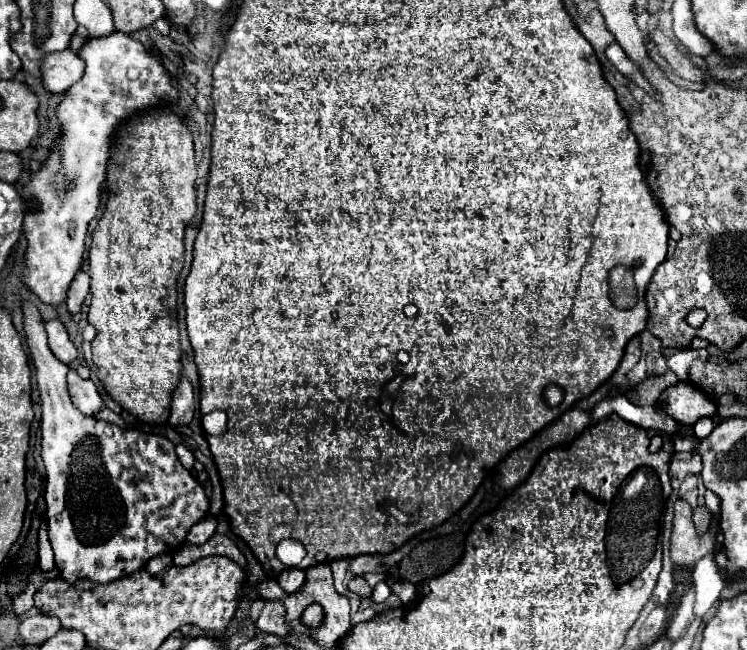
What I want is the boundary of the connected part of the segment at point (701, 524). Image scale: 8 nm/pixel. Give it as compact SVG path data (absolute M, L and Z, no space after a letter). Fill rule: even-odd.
M697 507L693 511L693 523L697 527L697 533L703 535L709 529L709 525L711 525L711 513L709 513L709 509L707 507Z

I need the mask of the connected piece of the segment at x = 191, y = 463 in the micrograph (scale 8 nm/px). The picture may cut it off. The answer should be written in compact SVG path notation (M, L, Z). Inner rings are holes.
M177 445L177 457L183 463L183 467L193 471L193 467L195 467L195 455L185 445Z

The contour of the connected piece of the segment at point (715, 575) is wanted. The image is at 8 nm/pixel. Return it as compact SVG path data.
M705 555L693 569L693 583L695 583L695 607L693 613L697 619L703 619L703 615L719 601L719 595L725 587L725 577L721 569L715 563L715 555Z

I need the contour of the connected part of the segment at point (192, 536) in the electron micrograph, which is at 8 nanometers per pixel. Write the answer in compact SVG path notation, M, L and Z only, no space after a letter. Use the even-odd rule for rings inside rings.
M207 515L199 523L195 523L195 527L191 527L191 531L187 533L185 545L201 545L209 541L209 537L215 533L215 527L217 527L217 519L213 515Z

